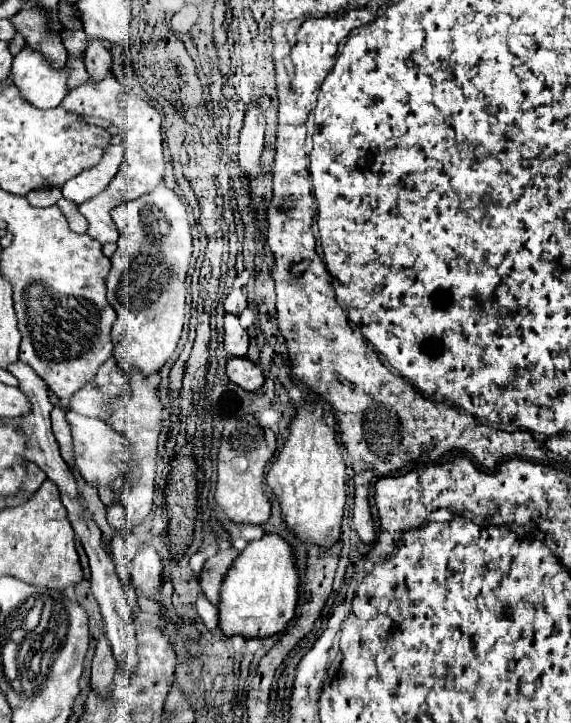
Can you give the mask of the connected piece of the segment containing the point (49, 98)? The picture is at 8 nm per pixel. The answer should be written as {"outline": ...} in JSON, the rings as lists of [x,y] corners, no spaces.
{"outline":[[[25,47],[13,59],[13,85],[19,89],[19,95],[37,109],[55,109],[67,91],[67,69],[51,69],[51,65],[35,53],[31,47]]]}

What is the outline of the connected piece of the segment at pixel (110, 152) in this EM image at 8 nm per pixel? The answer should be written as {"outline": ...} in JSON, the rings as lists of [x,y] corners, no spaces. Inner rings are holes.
{"outline":[[[109,145],[109,149],[105,149],[105,153],[97,165],[81,171],[79,175],[69,179],[61,187],[63,197],[75,205],[81,205],[83,201],[101,193],[107,187],[107,183],[113,179],[113,175],[117,173],[121,155],[123,155],[121,145]]]}

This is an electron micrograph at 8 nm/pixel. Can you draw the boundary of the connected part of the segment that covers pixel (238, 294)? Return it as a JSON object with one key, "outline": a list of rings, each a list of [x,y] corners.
{"outline":[[[233,289],[233,291],[227,295],[227,299],[225,299],[223,307],[225,307],[225,311],[227,311],[227,313],[239,315],[239,313],[241,313],[241,311],[247,307],[247,299],[245,299],[245,293],[243,293],[241,289]]]}

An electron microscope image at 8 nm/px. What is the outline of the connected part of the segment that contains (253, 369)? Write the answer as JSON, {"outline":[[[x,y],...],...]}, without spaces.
{"outline":[[[231,357],[227,361],[225,369],[227,369],[227,377],[245,391],[257,391],[265,381],[261,367],[251,363],[249,359],[233,359]]]}

